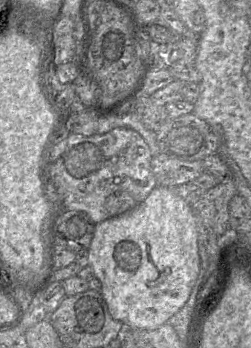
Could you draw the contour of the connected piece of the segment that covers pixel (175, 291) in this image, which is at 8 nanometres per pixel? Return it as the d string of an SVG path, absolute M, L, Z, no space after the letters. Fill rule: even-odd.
M157 185L149 195L131 210L96 223L94 235L88 248L89 265L93 268L94 277L102 284L101 293L107 303L110 315L122 322L126 330L153 330L168 323L169 319L176 314L188 301L192 289L198 279L201 270L201 259L198 248L197 217L193 207L186 200L180 197L174 190L162 185Z

